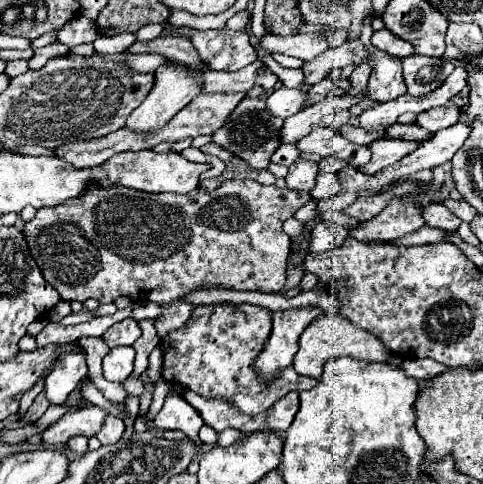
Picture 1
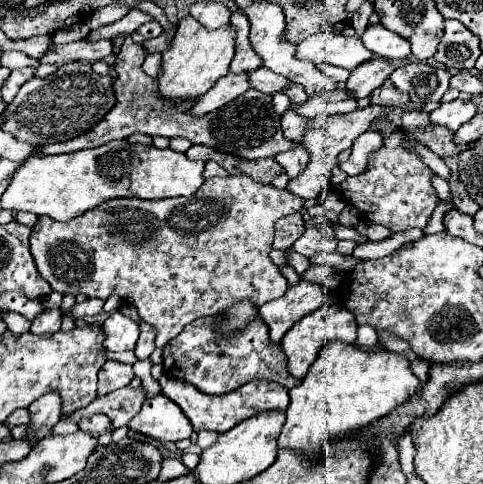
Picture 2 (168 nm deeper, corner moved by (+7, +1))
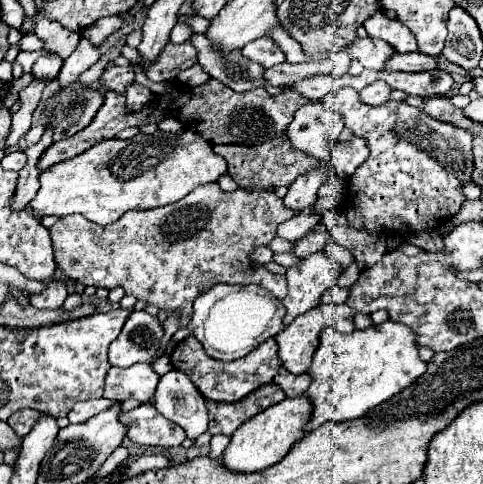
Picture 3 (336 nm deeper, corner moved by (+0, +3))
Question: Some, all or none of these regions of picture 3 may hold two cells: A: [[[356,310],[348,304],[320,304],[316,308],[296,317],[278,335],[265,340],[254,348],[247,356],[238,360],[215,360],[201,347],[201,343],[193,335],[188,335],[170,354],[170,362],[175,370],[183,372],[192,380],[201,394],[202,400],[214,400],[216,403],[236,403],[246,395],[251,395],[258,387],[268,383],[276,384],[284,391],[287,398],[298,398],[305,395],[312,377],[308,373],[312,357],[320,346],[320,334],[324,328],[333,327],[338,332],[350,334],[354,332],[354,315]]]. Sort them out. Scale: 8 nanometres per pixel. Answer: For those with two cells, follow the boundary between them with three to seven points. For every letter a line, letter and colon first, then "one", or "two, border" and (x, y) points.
A: two, border (275, 337), (280, 362), (293, 374), (307, 373)

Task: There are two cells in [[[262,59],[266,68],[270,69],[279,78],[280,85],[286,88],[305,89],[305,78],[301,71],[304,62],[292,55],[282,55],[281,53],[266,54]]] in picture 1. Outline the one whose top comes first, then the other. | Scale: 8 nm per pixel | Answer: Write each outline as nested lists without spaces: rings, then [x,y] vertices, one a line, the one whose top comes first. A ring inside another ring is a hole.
[[[281,53],[274,54],[273,59],[284,68],[301,69],[304,62],[298,57],[292,57],[292,55],[282,55]]]
[[[266,54],[264,59],[262,59],[263,64],[266,68],[270,69],[274,75],[279,78],[280,85],[286,88],[298,88],[305,89],[305,78],[301,69],[290,69],[284,68],[279,63],[277,63],[273,57],[273,55]]]

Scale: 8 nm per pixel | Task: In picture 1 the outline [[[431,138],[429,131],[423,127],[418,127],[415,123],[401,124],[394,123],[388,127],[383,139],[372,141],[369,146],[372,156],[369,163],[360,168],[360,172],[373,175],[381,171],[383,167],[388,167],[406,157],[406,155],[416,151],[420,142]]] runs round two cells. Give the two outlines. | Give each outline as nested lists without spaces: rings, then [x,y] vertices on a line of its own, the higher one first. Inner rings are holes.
[[[397,122],[388,127],[384,133],[384,138],[422,142],[431,138],[431,134],[429,131],[424,130],[423,127],[416,126],[415,123],[404,125]]]
[[[378,139],[372,141],[369,146],[372,150],[372,156],[369,163],[360,168],[360,172],[373,175],[381,171],[383,167],[388,167],[406,157],[406,155],[416,151],[420,142],[411,140],[397,139]]]

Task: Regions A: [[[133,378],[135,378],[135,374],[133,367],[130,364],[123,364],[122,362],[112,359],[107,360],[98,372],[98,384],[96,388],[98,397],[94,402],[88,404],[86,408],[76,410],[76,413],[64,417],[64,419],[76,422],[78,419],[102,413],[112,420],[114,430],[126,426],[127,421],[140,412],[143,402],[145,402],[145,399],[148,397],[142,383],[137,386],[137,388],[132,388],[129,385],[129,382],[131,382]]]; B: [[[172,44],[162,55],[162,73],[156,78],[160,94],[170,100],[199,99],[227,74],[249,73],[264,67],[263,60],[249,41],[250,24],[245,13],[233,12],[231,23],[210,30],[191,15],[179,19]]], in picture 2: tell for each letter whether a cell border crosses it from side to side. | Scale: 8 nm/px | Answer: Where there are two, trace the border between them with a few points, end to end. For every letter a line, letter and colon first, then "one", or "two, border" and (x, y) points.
A: two, border (129, 386), (117, 388), (98, 397)
B: two, border (231, 22), (235, 28), (235, 48), (229, 64), (230, 72)

